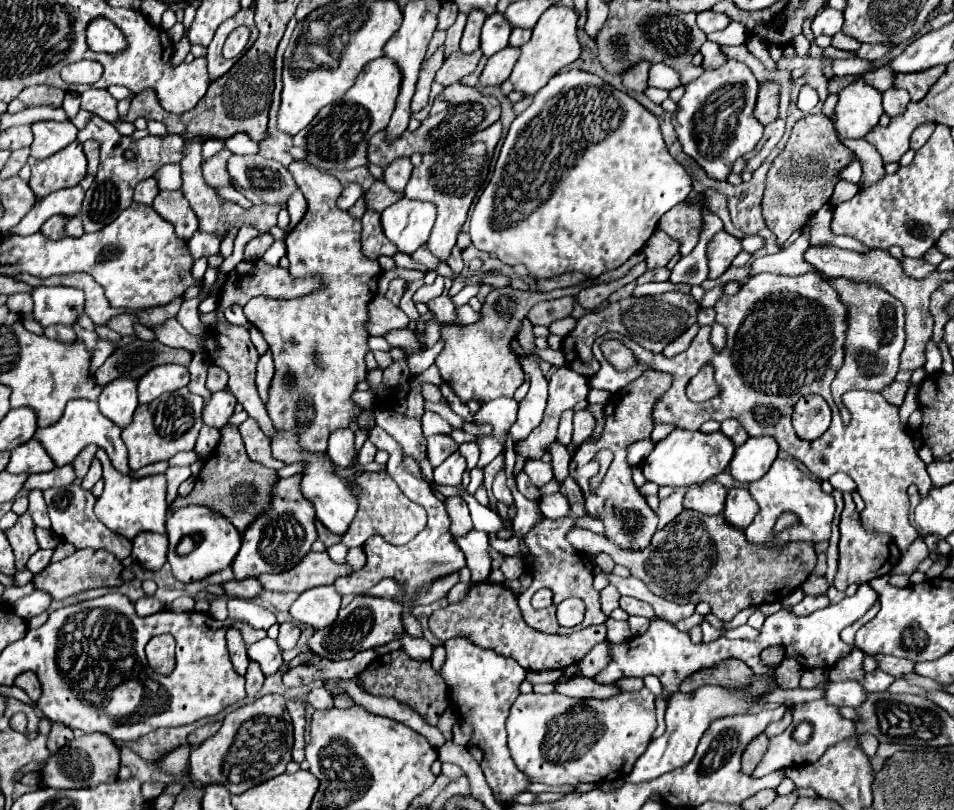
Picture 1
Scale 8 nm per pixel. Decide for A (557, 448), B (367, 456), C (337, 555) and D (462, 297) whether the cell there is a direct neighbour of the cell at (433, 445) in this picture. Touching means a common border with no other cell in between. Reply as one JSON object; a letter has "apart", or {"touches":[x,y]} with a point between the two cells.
{"A":"apart","B":"apart","C":"apart","D":"apart"}

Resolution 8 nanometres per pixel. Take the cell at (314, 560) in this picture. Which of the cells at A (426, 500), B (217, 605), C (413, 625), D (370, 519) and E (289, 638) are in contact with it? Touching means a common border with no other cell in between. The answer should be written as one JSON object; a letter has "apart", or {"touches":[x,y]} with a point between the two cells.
{"A":{"touches":[342,575]},"B":"apart","C":"apart","D":"apart","E":"apart"}

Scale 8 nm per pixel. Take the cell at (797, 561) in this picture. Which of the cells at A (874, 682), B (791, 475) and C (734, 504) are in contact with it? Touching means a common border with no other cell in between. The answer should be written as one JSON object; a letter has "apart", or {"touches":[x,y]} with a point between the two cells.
{"A":"apart","B":{"touches":[774,550]},"C":{"touches":[730,525]}}

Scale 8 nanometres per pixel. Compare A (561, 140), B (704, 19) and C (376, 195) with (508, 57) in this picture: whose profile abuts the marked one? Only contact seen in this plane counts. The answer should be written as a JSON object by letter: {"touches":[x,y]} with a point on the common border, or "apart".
{"A":"apart","B":"apart","C":"apart"}

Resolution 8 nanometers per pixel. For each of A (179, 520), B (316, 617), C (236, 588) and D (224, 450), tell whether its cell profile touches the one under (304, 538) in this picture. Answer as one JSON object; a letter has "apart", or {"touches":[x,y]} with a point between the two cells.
{"A":{"touches":[238,550]},"B":"apart","C":{"touches":[246,578]},"D":{"touches":[264,510]}}

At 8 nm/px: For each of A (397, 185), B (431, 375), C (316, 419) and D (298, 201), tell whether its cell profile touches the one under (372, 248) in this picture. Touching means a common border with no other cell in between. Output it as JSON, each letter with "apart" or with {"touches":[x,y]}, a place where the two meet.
{"A":"apart","B":"apart","C":{"touches":[360,244]},"D":"apart"}

